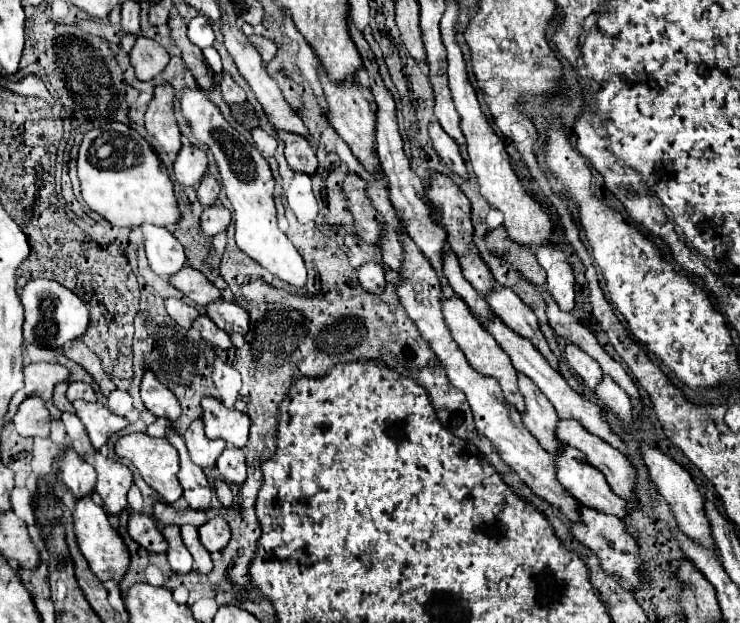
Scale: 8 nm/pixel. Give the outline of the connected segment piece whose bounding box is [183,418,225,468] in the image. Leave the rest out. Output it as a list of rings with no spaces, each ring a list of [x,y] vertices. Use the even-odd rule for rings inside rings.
[[[201,418],[189,426],[189,430],[183,434],[183,438],[185,438],[191,460],[201,468],[213,468],[225,448],[225,442],[205,438]]]

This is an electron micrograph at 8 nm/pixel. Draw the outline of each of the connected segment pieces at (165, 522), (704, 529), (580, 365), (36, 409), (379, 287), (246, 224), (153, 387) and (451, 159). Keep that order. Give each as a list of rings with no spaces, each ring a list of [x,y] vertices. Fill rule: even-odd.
[[[155,502],[153,504],[153,516],[161,526],[183,526],[183,524],[193,524],[193,526],[201,526],[207,522],[207,514],[205,512],[197,512],[197,510],[177,510],[171,504],[165,502]]]
[[[645,440],[641,442],[641,452],[643,452],[645,464],[649,468],[653,482],[657,482],[657,488],[661,490],[663,498],[669,500],[669,504],[673,506],[673,512],[677,514],[677,522],[681,522],[681,530],[685,530],[685,534],[689,534],[695,542],[701,542],[703,546],[709,546],[709,550],[715,550],[713,538],[709,538],[709,522],[705,522],[705,514],[701,510],[701,502],[705,502],[705,500],[699,494],[689,472],[683,466],[679,466],[671,456],[663,454],[659,448],[649,446]]]
[[[569,344],[565,348],[565,358],[567,358],[567,364],[571,366],[571,370],[575,372],[575,376],[591,392],[595,392],[597,384],[603,380],[603,372],[597,366],[597,362],[593,362],[593,358],[589,358],[587,354],[583,354],[583,350],[577,350],[577,346],[569,346]]]
[[[27,398],[21,402],[13,424],[19,436],[49,436],[49,416],[41,398]]]
[[[367,262],[357,270],[359,284],[369,292],[369,294],[381,294],[385,288],[385,270],[381,264]]]
[[[183,88],[181,90],[181,114],[189,122],[191,134],[209,146],[213,152],[215,164],[221,174],[221,184],[231,202],[233,218],[235,218],[235,240],[237,246],[271,274],[289,282],[291,286],[301,288],[307,280],[307,268],[297,252],[297,248],[289,242],[289,238],[277,228],[275,218],[275,202],[273,202],[273,174],[269,170],[267,160],[249,144],[249,140],[239,134],[219,112],[219,106],[213,104],[207,94],[199,88]]]
[[[145,372],[141,382],[141,400],[145,408],[159,418],[167,418],[169,422],[175,422],[181,416],[181,406],[177,398],[173,398],[173,392],[169,392],[153,374]]]
[[[435,122],[435,124],[429,126],[429,136],[431,136],[431,142],[433,142],[435,152],[447,164],[447,168],[453,170],[459,176],[469,176],[467,174],[467,168],[465,168],[465,162],[463,162],[463,158],[459,154],[457,144],[443,132],[443,128],[439,126],[439,122]]]

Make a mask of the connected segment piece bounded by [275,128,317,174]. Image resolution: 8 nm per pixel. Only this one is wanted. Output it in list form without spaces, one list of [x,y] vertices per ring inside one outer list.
[[[275,128],[277,136],[285,142],[285,158],[291,166],[291,170],[301,170],[305,174],[313,174],[317,170],[317,156],[315,146],[299,134]]]

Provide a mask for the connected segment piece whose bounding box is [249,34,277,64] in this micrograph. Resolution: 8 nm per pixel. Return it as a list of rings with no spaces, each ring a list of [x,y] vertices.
[[[253,34],[253,36],[249,36],[249,42],[257,48],[257,52],[261,54],[261,58],[263,58],[263,62],[265,62],[265,64],[273,60],[273,56],[275,56],[275,52],[277,52],[277,46],[275,46],[269,38]]]

